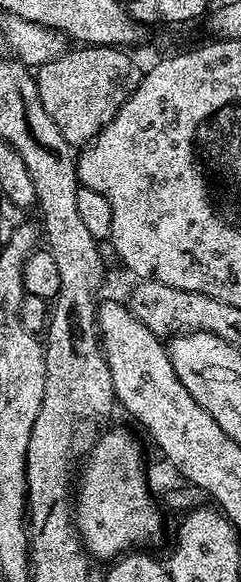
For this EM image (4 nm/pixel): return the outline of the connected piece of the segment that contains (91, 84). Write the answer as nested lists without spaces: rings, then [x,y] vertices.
[[[73,48],[46,64],[37,65],[36,79],[40,102],[44,102],[48,118],[52,118],[60,134],[64,134],[64,142],[85,146],[116,118],[120,106],[138,89],[143,73],[140,68],[138,72],[137,62],[129,56],[131,53],[121,48]]]

